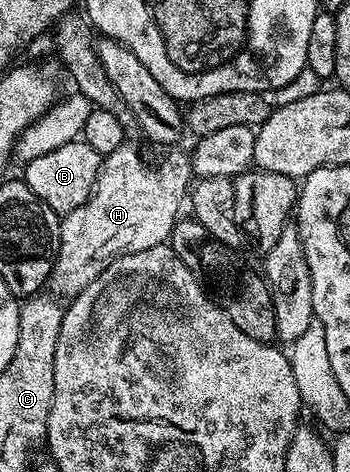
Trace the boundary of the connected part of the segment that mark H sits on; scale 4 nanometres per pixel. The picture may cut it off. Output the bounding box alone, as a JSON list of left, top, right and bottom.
[48,142,191,298]

